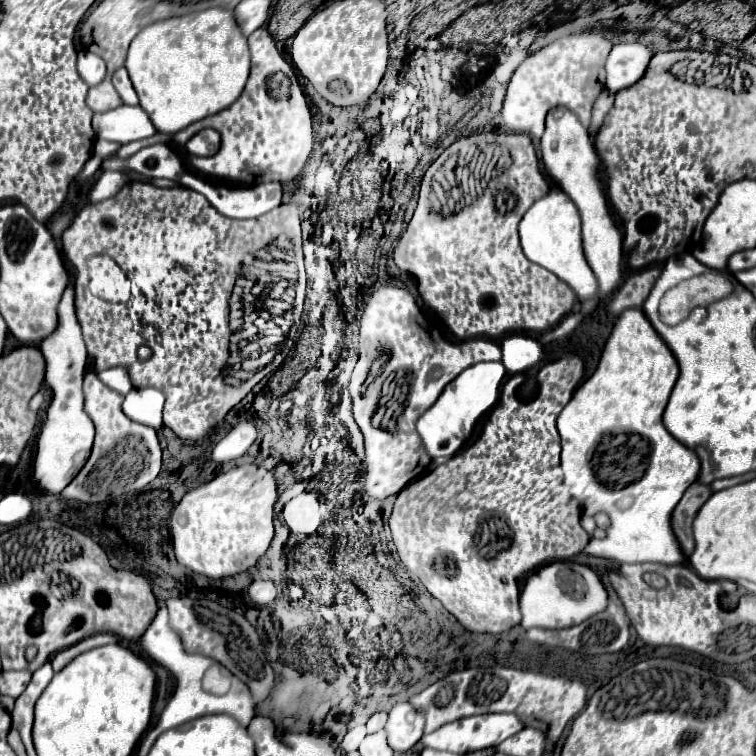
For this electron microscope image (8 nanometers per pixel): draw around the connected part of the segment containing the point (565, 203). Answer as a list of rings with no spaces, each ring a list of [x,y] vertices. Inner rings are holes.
[[[553,187],[547,197],[541,197],[531,205],[525,217],[519,223],[521,247],[525,255],[545,269],[553,271],[559,279],[563,279],[579,297],[579,301],[591,299],[597,293],[597,281],[593,271],[587,267],[583,249],[581,249],[581,219],[575,203],[559,189]]]

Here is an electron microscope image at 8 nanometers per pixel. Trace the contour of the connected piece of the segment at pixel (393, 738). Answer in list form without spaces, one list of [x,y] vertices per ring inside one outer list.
[[[397,703],[389,711],[385,725],[387,741],[393,751],[409,751],[423,737],[425,717],[411,703]]]

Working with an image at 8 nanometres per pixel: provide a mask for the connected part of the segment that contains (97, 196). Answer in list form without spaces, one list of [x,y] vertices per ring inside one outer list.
[[[105,171],[105,173],[97,179],[97,183],[95,183],[95,187],[93,187],[91,195],[89,195],[89,201],[91,201],[91,203],[99,203],[99,201],[103,201],[103,199],[107,199],[107,197],[113,197],[125,183],[127,183],[127,175],[125,175],[125,173]]]

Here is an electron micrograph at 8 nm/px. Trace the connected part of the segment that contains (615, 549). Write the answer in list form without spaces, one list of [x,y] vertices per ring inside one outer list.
[[[627,309],[617,319],[597,369],[577,387],[571,401],[557,417],[557,429],[563,443],[561,467],[565,471],[565,485],[579,501],[583,513],[607,513],[611,517],[607,539],[593,539],[585,547],[587,555],[601,557],[617,565],[643,561],[665,565],[683,563],[685,557],[671,529],[671,511],[681,501],[683,493],[699,479],[701,461],[697,453],[679,443],[661,421],[661,413],[665,411],[677,375],[679,367],[673,353],[657,335],[643,311]]]

